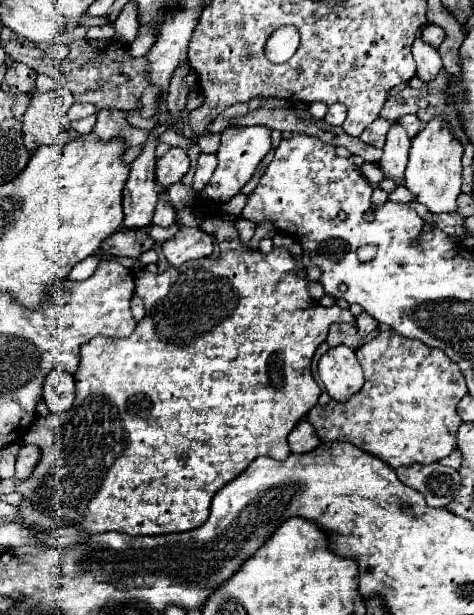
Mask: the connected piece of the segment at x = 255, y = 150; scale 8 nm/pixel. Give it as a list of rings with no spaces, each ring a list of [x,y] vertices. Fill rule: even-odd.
[[[229,126],[221,132],[221,146],[217,150],[217,170],[213,172],[209,184],[205,186],[205,190],[201,190],[201,194],[197,194],[197,198],[203,204],[217,204],[223,206],[225,202],[229,202],[233,196],[237,196],[241,192],[241,188],[253,178],[259,162],[267,156],[267,152],[271,150],[271,130],[265,126]]]

